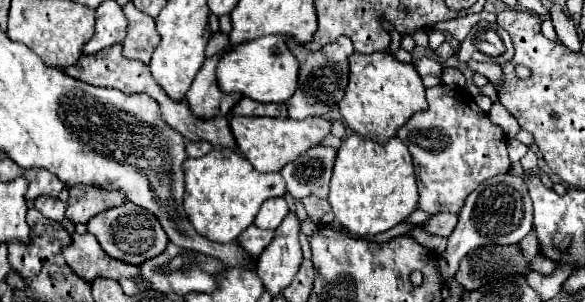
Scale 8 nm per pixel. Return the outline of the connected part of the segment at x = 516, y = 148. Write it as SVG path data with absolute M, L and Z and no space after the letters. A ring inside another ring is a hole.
M516 138L508 140L508 152L510 152L510 160L512 162L520 162L522 156L528 152L528 146L524 146L522 142L518 142Z

